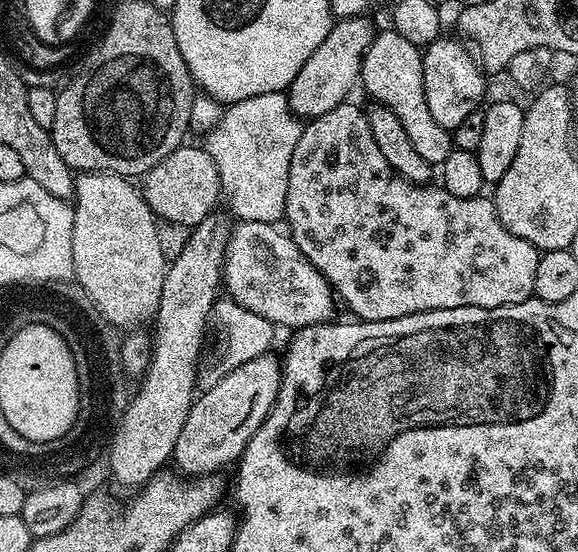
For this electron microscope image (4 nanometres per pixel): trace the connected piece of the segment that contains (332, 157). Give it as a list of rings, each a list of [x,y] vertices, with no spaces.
[[[345,102],[334,106],[334,110],[326,110],[316,114],[312,121],[305,123],[301,130],[301,137],[298,138],[298,144],[294,148],[293,158],[290,161],[289,170],[289,189],[286,190],[285,210],[283,219],[286,221],[286,231],[291,236],[293,242],[298,246],[298,250],[302,250],[302,254],[315,266],[320,273],[331,284],[333,293],[338,297],[339,303],[344,304],[353,312],[356,320],[369,320],[370,322],[378,322],[379,320],[389,320],[390,318],[402,318],[406,314],[414,314],[415,312],[429,312],[430,310],[446,310],[447,308],[469,308],[470,306],[478,306],[479,308],[497,308],[498,306],[510,306],[517,304],[523,300],[533,299],[534,296],[534,274],[538,274],[538,262],[542,255],[540,249],[535,248],[530,242],[526,242],[526,238],[520,238],[518,234],[512,234],[498,218],[498,210],[496,209],[495,199],[489,198],[487,195],[471,196],[470,198],[458,198],[454,194],[450,194],[442,186],[429,186],[428,184],[412,184],[409,180],[402,176],[398,176],[396,171],[390,166],[390,162],[386,162],[386,158],[382,158],[382,150],[378,150],[378,142],[374,142],[374,134],[370,134],[370,122],[368,121],[365,109],[359,108],[353,102]]]

